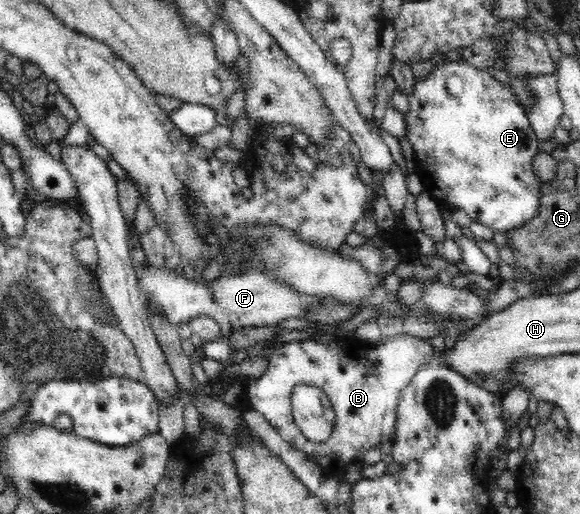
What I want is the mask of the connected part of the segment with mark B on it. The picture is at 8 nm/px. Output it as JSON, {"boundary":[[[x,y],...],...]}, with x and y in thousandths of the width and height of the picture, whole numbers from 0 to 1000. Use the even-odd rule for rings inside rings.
{"boundary":[[[693,648],[681,656],[659,654],[653,671],[645,681],[634,681],[631,693],[614,704],[597,704],[593,700],[593,681],[586,677],[583,663],[545,665],[538,660],[507,661],[493,665],[490,673],[474,673],[469,689],[462,693],[462,716],[448,735],[434,735],[424,759],[424,784],[438,792],[445,804],[452,805],[469,833],[483,844],[483,850],[507,872],[528,881],[531,891],[541,893],[550,905],[560,909],[591,909],[605,901],[622,901],[624,891],[641,868],[653,868],[662,858],[676,858],[681,842],[683,788],[690,761],[710,739],[719,718],[731,710],[747,693],[748,681],[741,671],[741,660],[729,660]],[[514,747],[531,747],[555,755],[566,768],[574,796],[578,798],[578,825],[572,844],[566,856],[555,862],[541,862],[528,854],[509,825],[503,811],[503,792],[500,772],[507,751]]]}

